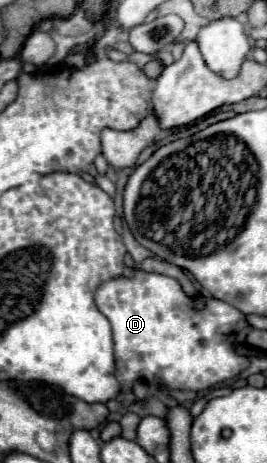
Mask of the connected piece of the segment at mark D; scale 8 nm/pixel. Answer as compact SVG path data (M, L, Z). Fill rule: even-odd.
M136 271L136 275L132 279L120 277L120 279L106 281L96 291L96 305L112 323L116 375L124 389L130 389L130 385L136 379L152 381L154 377L160 377L168 389L202 391L202 389L210 389L226 379L240 375L244 371L244 367L248 367L248 359L242 355L236 355L234 339L232 339L232 337L242 337L242 341L244 341L246 333L250 331L246 317L236 307L232 307L220 299L186 297L180 283L172 277Z

